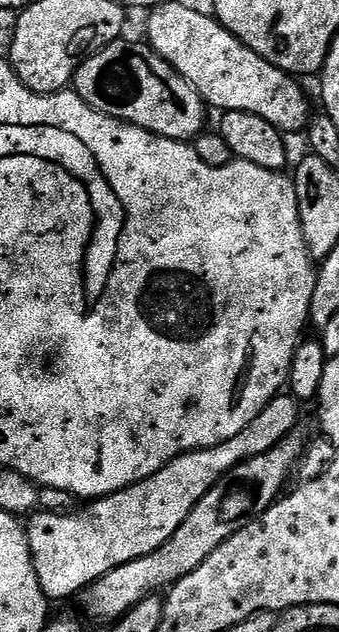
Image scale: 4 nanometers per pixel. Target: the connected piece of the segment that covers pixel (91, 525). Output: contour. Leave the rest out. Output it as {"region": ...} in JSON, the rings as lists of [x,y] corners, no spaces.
{"region":[[[276,396],[267,402],[258,416],[237,432],[237,436],[204,450],[179,454],[164,462],[153,476],[126,486],[124,490],[88,501],[84,510],[32,513],[31,523],[26,523],[25,531],[31,564],[43,595],[48,600],[71,598],[75,593],[86,591],[92,582],[105,576],[105,572],[129,564],[129,560],[149,556],[161,548],[161,544],[181,528],[197,500],[201,500],[201,496],[205,496],[224,474],[253,456],[269,452],[269,448],[296,429],[300,403],[294,397],[283,397]]]}

